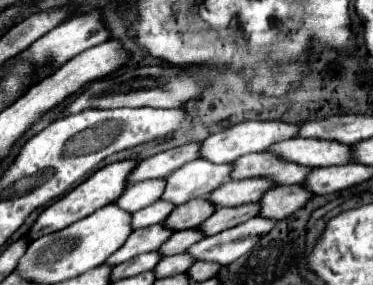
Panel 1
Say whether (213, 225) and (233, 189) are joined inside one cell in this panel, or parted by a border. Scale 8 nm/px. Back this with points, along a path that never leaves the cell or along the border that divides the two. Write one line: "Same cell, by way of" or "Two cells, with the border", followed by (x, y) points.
Two cells, with the border (217, 207), (232, 207), (240, 206), (240, 204), (247, 204), (250, 202), (259, 202)

